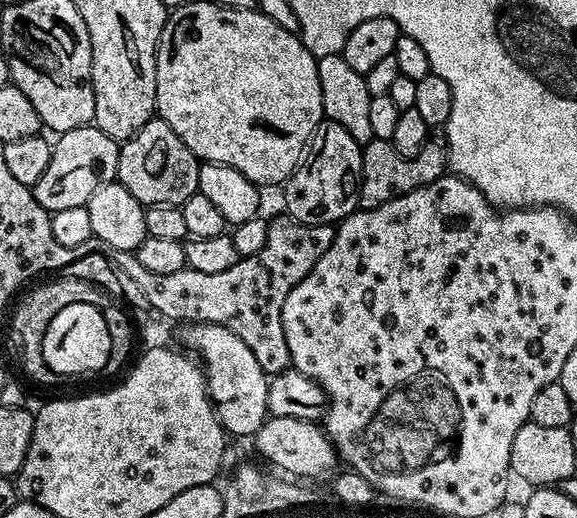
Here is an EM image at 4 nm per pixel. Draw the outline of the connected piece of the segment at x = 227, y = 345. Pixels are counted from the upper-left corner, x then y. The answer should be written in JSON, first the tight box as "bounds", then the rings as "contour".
{"bounds":[188,324,270,437],"contour":[[[195,324],[188,332],[189,344],[194,348],[192,351],[203,365],[205,387],[209,399],[217,409],[222,428],[230,437],[252,437],[269,416],[267,390],[270,377],[259,366],[259,362],[255,362],[255,354],[251,354],[251,350],[247,350],[247,345],[240,338],[235,338],[231,330],[218,324]]]}

